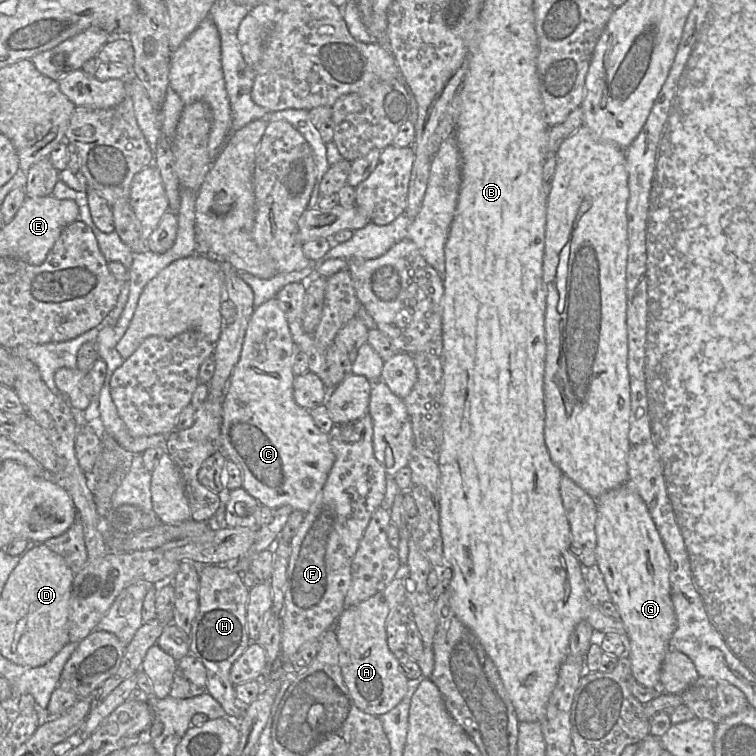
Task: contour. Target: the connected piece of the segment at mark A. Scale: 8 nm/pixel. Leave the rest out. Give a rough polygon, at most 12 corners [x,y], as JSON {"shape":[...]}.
{"shape":[[401,564],[379,593],[345,609],[335,632],[357,708],[387,713],[409,679],[386,623],[406,601]]}

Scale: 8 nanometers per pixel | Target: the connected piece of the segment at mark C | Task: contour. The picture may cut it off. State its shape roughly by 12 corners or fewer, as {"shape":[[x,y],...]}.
{"shape":[[280,302],[256,307],[221,451],[272,510],[306,513],[335,462],[294,400]]}

